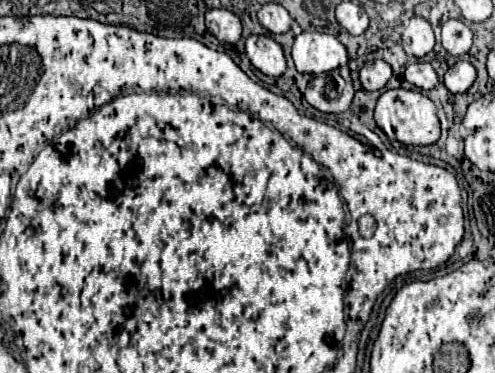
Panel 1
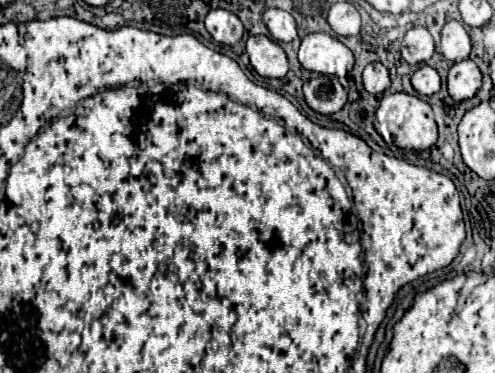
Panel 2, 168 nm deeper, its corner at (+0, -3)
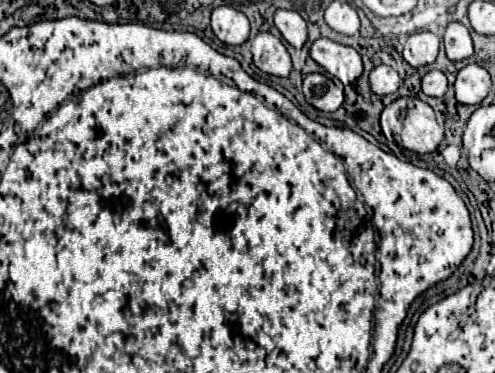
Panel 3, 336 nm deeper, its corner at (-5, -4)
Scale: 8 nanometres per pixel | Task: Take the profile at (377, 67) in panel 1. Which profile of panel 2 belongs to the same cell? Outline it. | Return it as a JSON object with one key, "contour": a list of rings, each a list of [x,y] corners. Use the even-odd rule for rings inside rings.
{"contour":[[[380,62],[376,64],[368,64],[364,68],[364,74],[362,74],[362,80],[364,80],[364,88],[370,92],[370,94],[382,94],[390,88],[390,74],[388,74],[388,68]]]}

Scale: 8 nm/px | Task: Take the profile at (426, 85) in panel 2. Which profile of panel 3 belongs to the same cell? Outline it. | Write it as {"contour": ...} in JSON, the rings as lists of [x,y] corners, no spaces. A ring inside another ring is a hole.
{"contour":[[[429,71],[423,77],[421,87],[423,87],[423,93],[429,97],[443,97],[447,91],[447,77],[441,71]]]}

